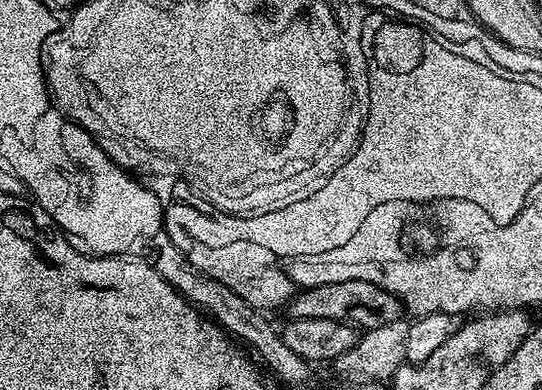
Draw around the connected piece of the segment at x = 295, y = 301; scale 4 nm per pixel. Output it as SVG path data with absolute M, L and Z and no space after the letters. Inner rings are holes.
M337 281L315 283L300 290L291 298L285 311L290 318L313 317L313 320L341 321L364 332L392 324L404 314L404 304L393 293L369 281Z

